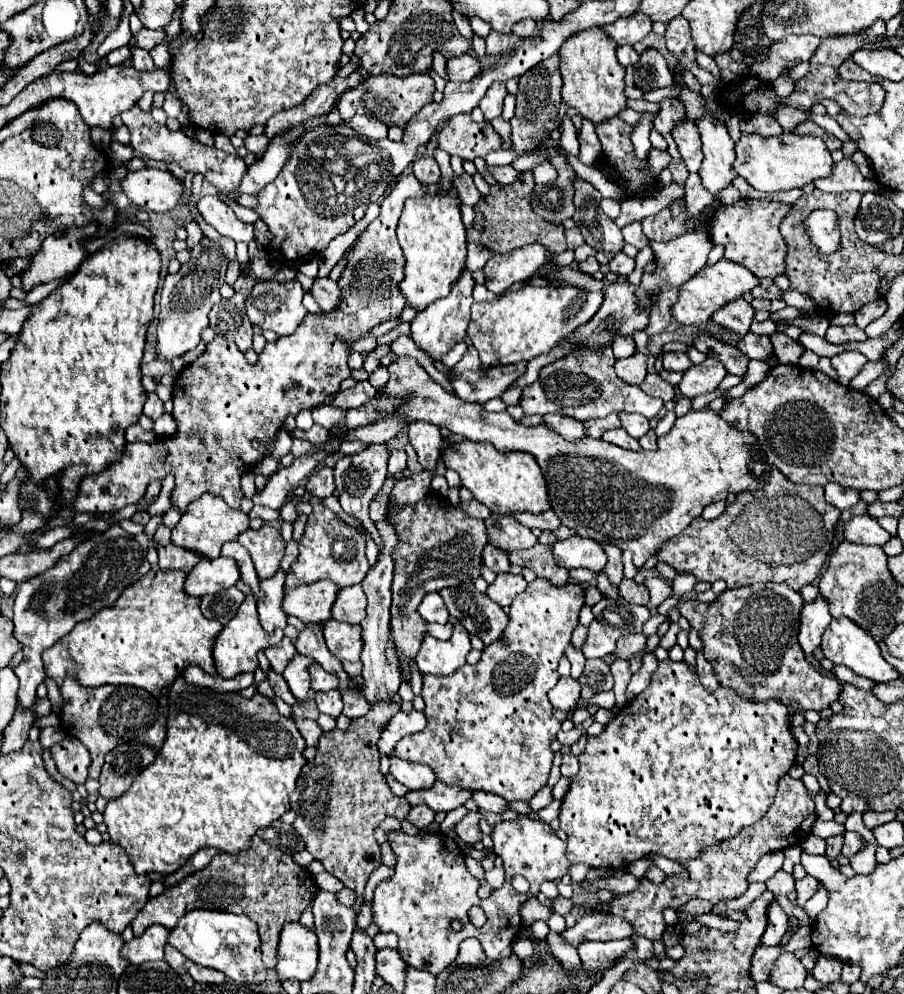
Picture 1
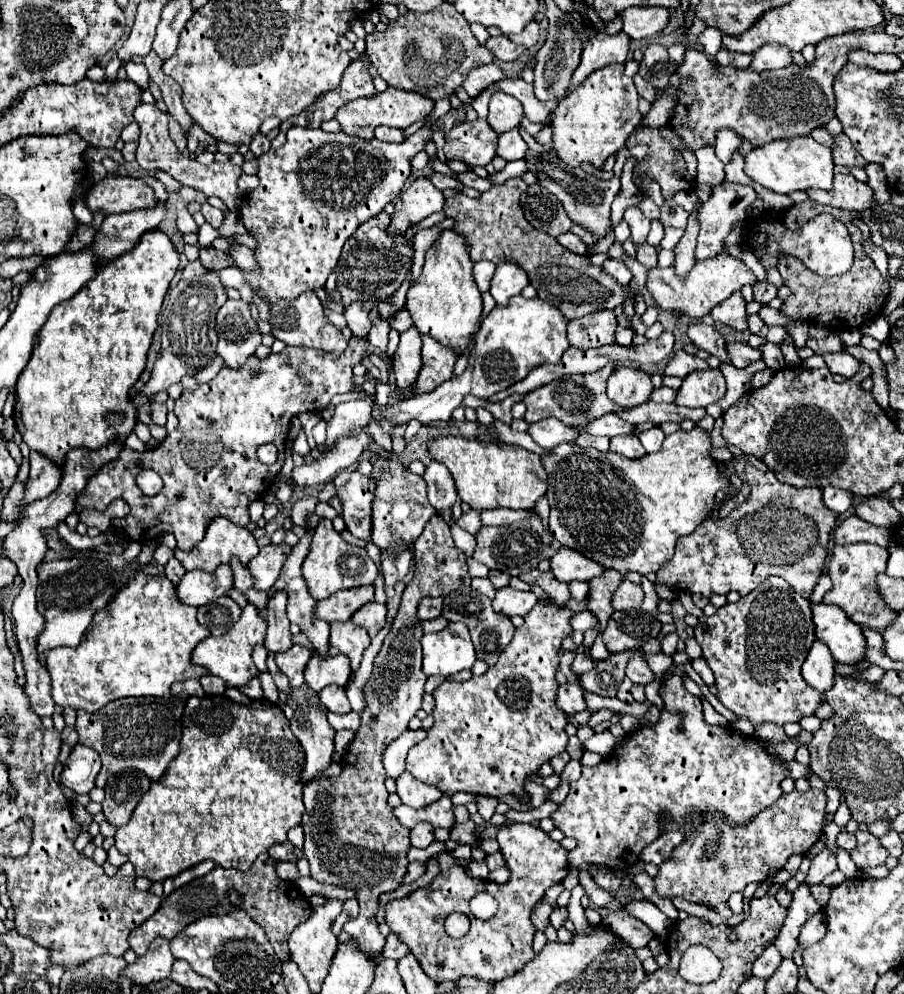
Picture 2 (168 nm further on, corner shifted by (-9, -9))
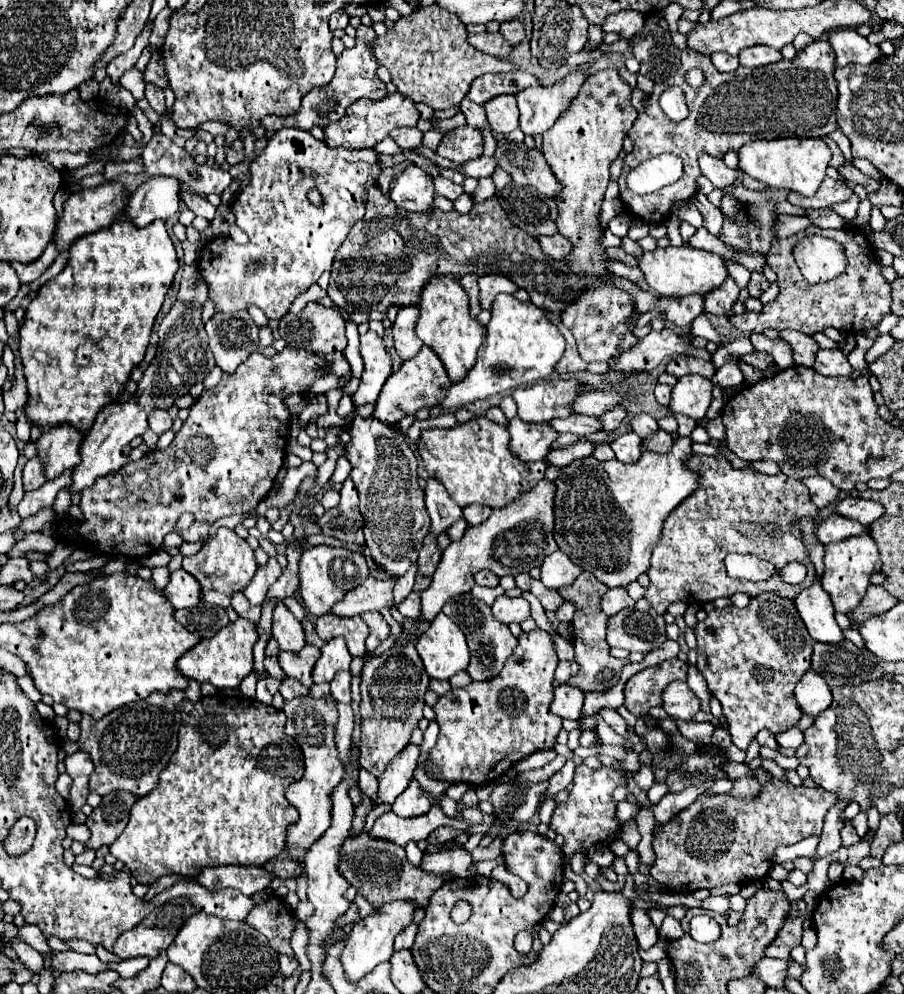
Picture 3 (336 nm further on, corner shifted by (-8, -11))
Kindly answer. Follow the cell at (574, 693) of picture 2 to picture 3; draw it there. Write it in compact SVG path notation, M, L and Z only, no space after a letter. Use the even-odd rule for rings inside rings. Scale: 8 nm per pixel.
M555 687L555 699L551 703L551 711L555 715L559 715L561 719L571 719L571 721L579 721L581 715L581 707L583 707L583 691L579 691L577 687Z

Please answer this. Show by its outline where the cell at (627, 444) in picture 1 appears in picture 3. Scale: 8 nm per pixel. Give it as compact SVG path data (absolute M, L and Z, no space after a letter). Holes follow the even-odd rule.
M625 433L619 439L611 443L611 449L615 451L615 457L623 463L635 463L641 457L641 447L639 447L641 437L637 433Z

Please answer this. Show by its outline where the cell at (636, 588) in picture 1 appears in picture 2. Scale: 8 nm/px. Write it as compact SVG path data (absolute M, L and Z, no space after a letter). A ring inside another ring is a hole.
M622 581L622 585L616 589L614 597L612 597L612 605L614 609L632 609L638 607L644 601L644 591L640 585L634 585L630 581Z

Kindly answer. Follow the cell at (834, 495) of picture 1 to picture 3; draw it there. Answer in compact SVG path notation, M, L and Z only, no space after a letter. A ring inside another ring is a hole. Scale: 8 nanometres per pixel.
M807 477L803 479L803 485L809 489L811 501L821 509L827 507L829 503L833 503L839 495L839 489L835 489L827 479L823 477Z

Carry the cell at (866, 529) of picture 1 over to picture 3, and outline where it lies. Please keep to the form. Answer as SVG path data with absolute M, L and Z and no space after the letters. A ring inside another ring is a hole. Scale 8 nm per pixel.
M831 515L817 525L815 535L823 545L829 545L835 541L853 537L853 535L863 535L867 531L869 531L869 527L863 527L861 523L855 523L847 517L841 517L841 515Z

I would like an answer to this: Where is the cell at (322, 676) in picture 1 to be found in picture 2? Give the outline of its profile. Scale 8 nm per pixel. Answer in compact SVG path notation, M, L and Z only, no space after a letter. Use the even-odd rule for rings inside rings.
M316 655L310 659L306 665L306 685L314 691L320 693L328 685L340 685L346 687L350 679L350 661L348 657L328 657L326 661L320 661Z

